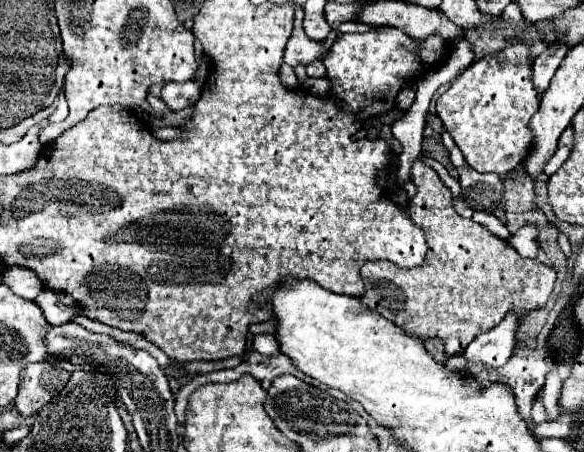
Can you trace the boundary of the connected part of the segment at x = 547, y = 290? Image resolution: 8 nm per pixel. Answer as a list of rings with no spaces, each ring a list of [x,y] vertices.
[[[416,161],[412,167],[412,183],[416,185],[418,193],[408,201],[408,213],[410,217],[414,217],[414,223],[420,223],[426,233],[426,259],[416,269],[402,269],[390,261],[364,263],[360,273],[366,285],[366,293],[360,297],[360,301],[366,307],[370,305],[410,335],[418,335],[422,339],[440,337],[444,341],[446,355],[450,357],[458,351],[464,351],[464,347],[476,335],[490,331],[496,323],[504,319],[510,309],[524,313],[528,309],[538,309],[546,303],[556,281],[556,271],[550,265],[544,265],[538,259],[520,257],[514,247],[508,245],[508,241],[498,239],[486,227],[474,223],[472,219],[460,217],[452,207],[450,189],[442,183],[442,179],[432,167],[426,167],[424,163]]]

